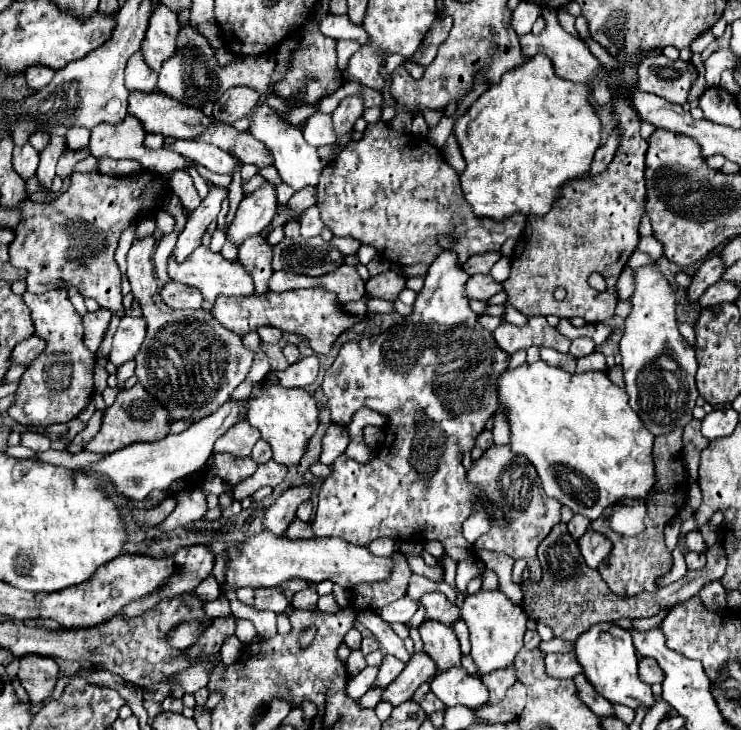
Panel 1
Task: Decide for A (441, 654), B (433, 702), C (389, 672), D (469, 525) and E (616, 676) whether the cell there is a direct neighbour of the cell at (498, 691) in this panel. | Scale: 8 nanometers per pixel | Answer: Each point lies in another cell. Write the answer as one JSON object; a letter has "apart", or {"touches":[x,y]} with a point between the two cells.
{"A":"apart","B":"apart","C":"apart","D":"apart","E":"apart"}

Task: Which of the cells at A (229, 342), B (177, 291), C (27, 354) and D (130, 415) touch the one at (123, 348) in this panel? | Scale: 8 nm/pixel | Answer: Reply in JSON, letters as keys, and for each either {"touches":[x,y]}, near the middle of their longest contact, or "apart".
{"A":{"touches":[144,338]},"B":"apart","C":"apart","D":"apart"}

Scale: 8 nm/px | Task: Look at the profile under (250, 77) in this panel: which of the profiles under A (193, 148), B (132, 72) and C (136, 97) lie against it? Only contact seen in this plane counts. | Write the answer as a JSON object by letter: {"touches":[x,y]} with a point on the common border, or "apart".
{"A":"apart","B":{"touches":[156,80]},"C":{"touches":[178,100]}}

